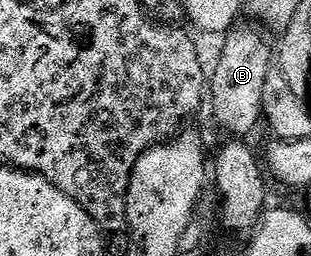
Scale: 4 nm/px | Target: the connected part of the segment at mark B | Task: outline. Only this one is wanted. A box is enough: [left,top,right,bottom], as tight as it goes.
[209,26,273,137]

